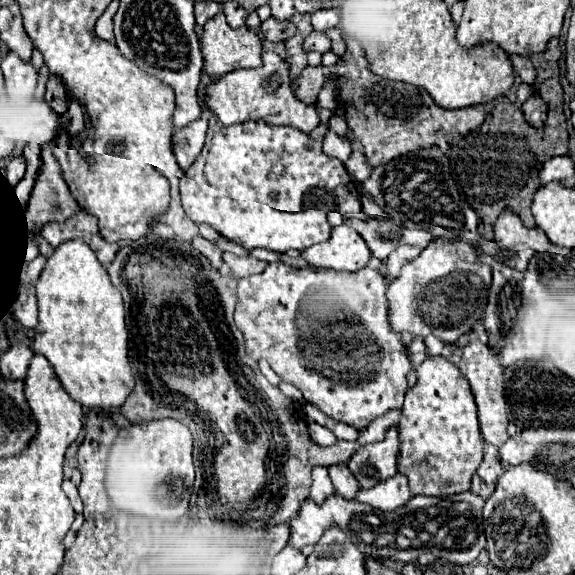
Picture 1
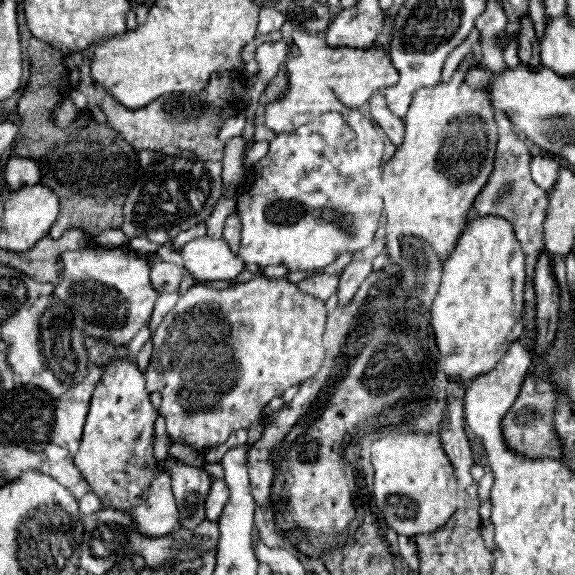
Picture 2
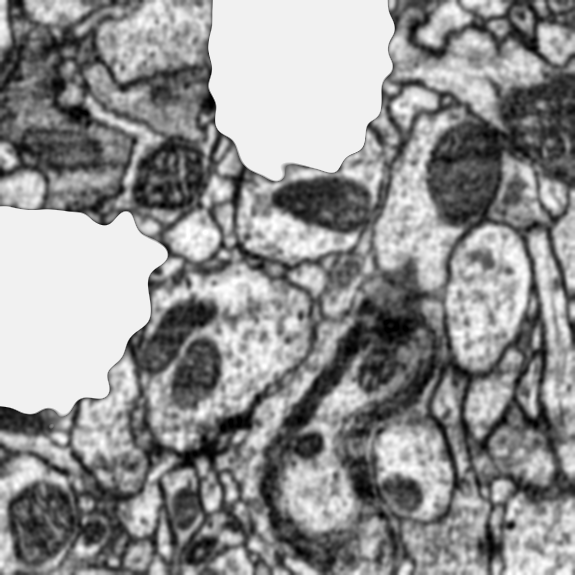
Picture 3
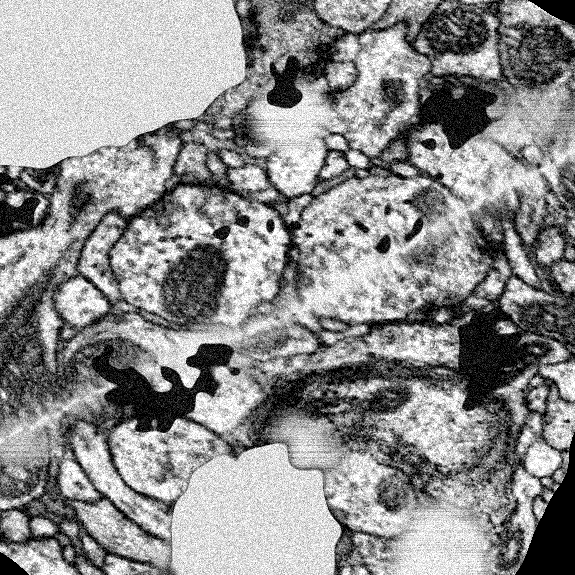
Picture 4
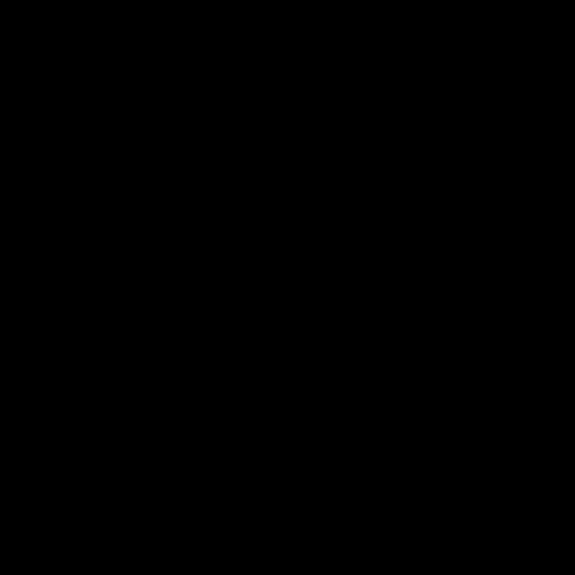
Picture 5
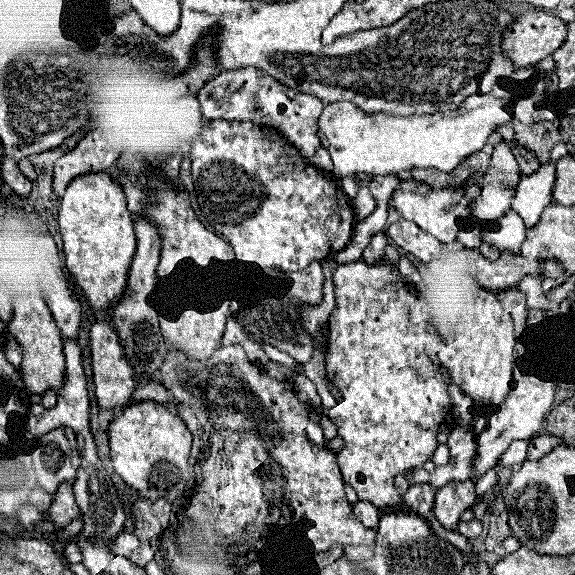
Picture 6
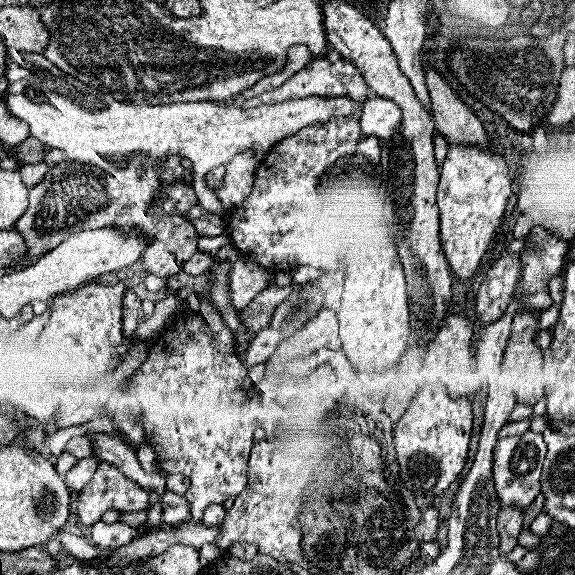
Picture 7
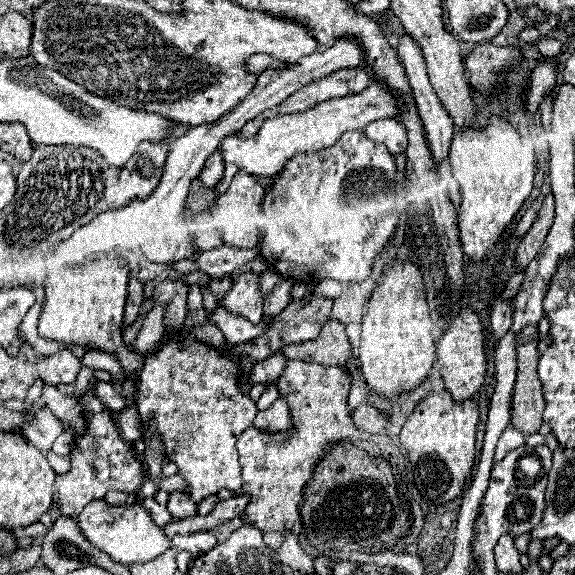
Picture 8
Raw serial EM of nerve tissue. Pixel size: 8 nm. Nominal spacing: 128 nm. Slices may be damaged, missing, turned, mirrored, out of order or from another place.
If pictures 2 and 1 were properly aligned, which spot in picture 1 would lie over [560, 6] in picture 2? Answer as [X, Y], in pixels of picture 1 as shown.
[25, 21]

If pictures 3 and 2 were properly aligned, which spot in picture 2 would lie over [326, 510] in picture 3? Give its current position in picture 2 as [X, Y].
[330, 522]

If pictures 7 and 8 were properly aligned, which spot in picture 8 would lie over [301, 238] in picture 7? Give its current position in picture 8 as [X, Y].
[322, 246]

